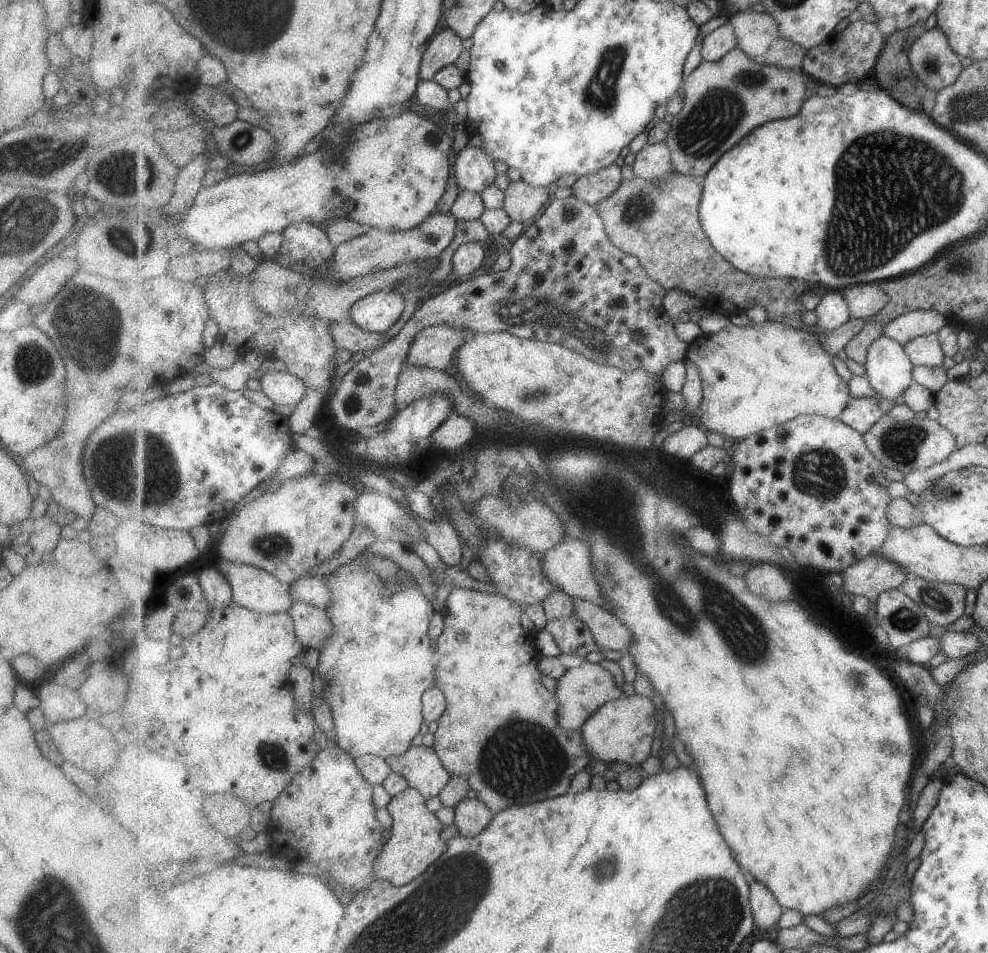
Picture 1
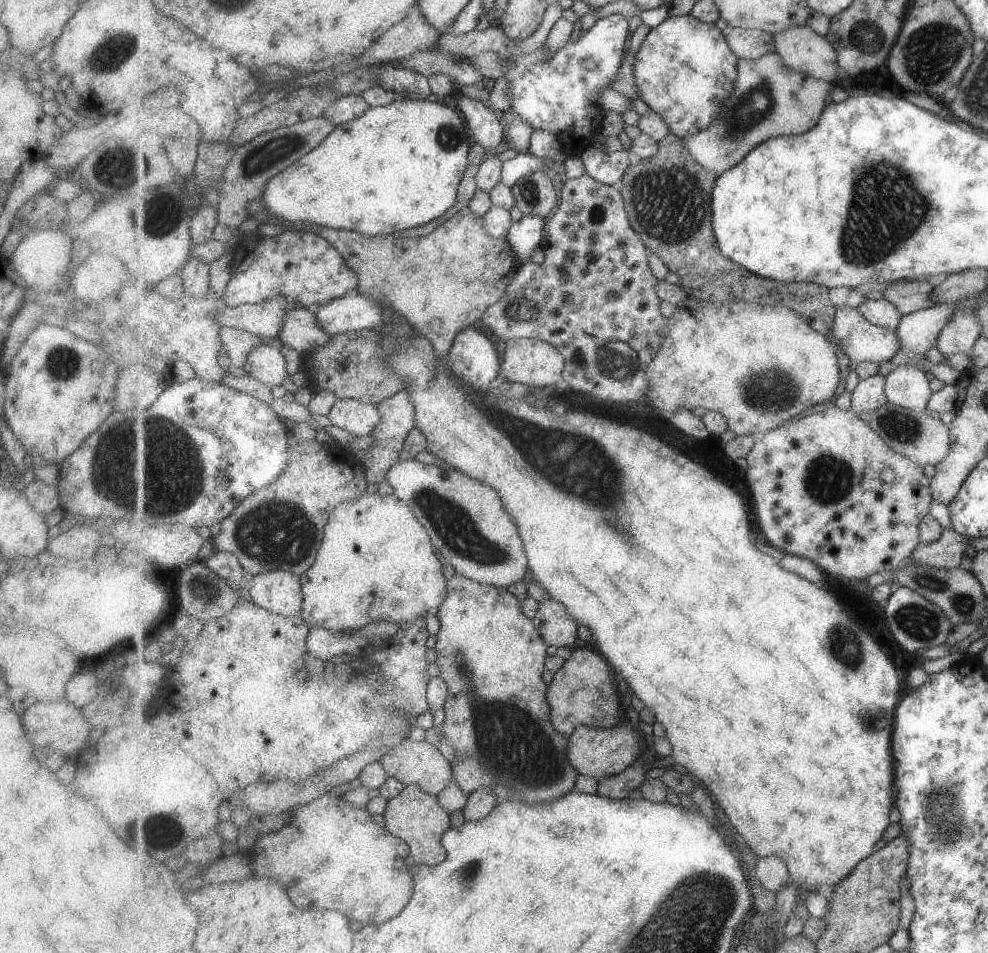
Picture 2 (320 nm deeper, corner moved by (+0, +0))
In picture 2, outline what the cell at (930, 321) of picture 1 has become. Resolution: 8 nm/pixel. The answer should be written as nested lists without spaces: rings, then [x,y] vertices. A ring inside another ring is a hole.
[[[838,307],[836,317],[830,328],[830,338],[847,358],[853,363],[883,362],[891,360],[902,348],[902,342],[897,331],[874,325],[862,315],[858,307]]]

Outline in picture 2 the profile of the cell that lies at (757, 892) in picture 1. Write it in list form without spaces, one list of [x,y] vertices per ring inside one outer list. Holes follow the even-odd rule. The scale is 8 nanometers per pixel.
[[[777,853],[757,860],[752,876],[764,889],[776,895],[791,877],[788,862]]]

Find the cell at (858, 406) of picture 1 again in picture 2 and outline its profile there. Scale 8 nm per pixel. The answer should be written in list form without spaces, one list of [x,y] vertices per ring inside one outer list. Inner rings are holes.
[[[875,375],[868,379],[860,379],[852,392],[852,408],[855,414],[870,413],[888,403],[886,393],[887,377]]]

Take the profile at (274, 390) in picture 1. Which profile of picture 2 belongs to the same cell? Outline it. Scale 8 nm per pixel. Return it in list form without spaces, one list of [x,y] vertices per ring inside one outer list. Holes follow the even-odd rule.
[[[263,343],[252,348],[243,368],[247,374],[273,387],[281,386],[281,382],[290,376],[287,374],[283,348],[277,349]]]

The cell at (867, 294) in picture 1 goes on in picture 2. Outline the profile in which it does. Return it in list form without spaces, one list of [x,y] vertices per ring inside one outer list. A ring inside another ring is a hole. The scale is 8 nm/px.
[[[923,278],[910,280],[903,285],[891,284],[887,290],[882,290],[882,293],[883,298],[895,304],[903,315],[910,315],[937,304],[932,301],[934,288],[929,280]]]

